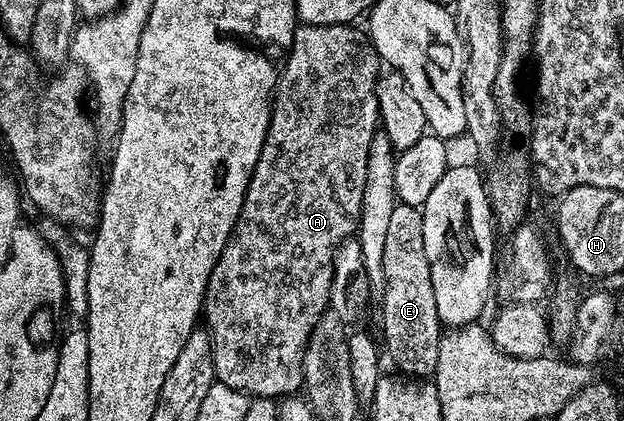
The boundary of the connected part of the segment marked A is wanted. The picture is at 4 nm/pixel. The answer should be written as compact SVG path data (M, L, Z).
M348 23L345 25L305 25L300 24L295 31L295 38L291 44L291 52L287 54L285 58L285 64L282 66L279 74L279 80L277 82L277 88L273 93L273 104L271 106L271 122L267 128L267 134L265 135L265 143L261 147L261 155L257 159L257 163L253 167L253 175L249 179L249 187L247 188L247 194L243 200L243 206L241 211L237 215L235 220L235 226L233 231L229 235L229 239L225 243L225 247L221 251L221 255L217 259L217 263L213 267L213 271L209 275L207 280L207 292L203 294L203 307L201 310L202 316L207 317L205 322L206 328L211 335L211 346L213 347L213 367L215 368L215 379L221 383L225 383L225 387L233 387L237 391L250 395L255 399L282 399L288 395L295 395L303 389L303 357L307 353L307 344L311 342L311 335L314 333L317 323L322 319L324 313L328 312L331 305L331 284L334 283L334 265L335 254L340 250L343 242L354 238L356 236L359 227L359 218L362 215L362 196L365 193L365 181L366 181L366 163L369 159L370 143L377 136L377 130L380 128L379 124L379 94L377 92L377 86L381 76L381 62L377 50L369 40L368 34L361 28L354 29L354 24Z

